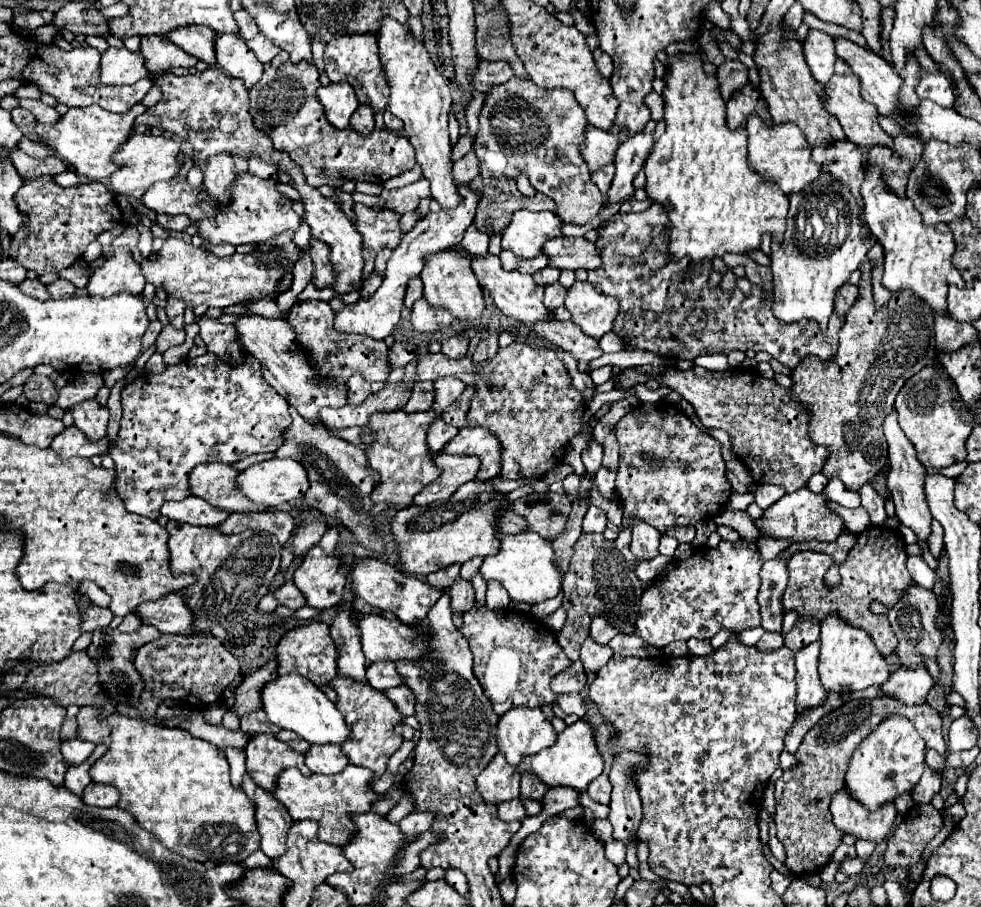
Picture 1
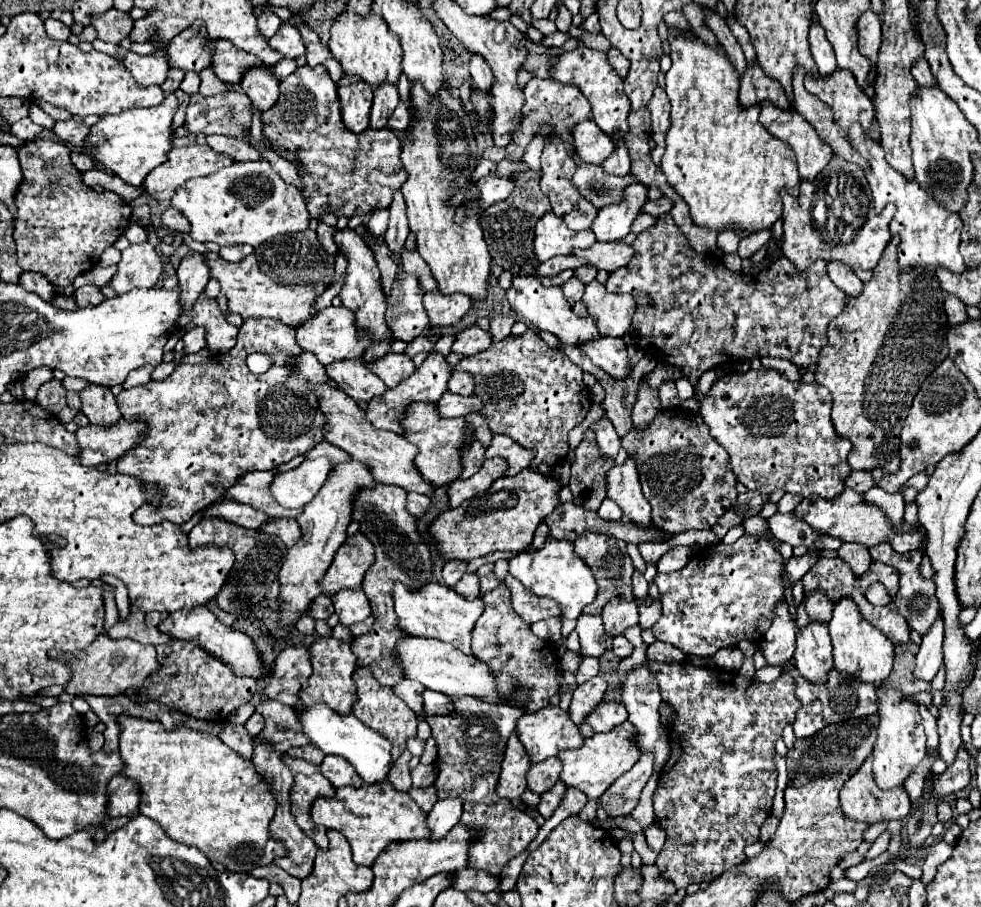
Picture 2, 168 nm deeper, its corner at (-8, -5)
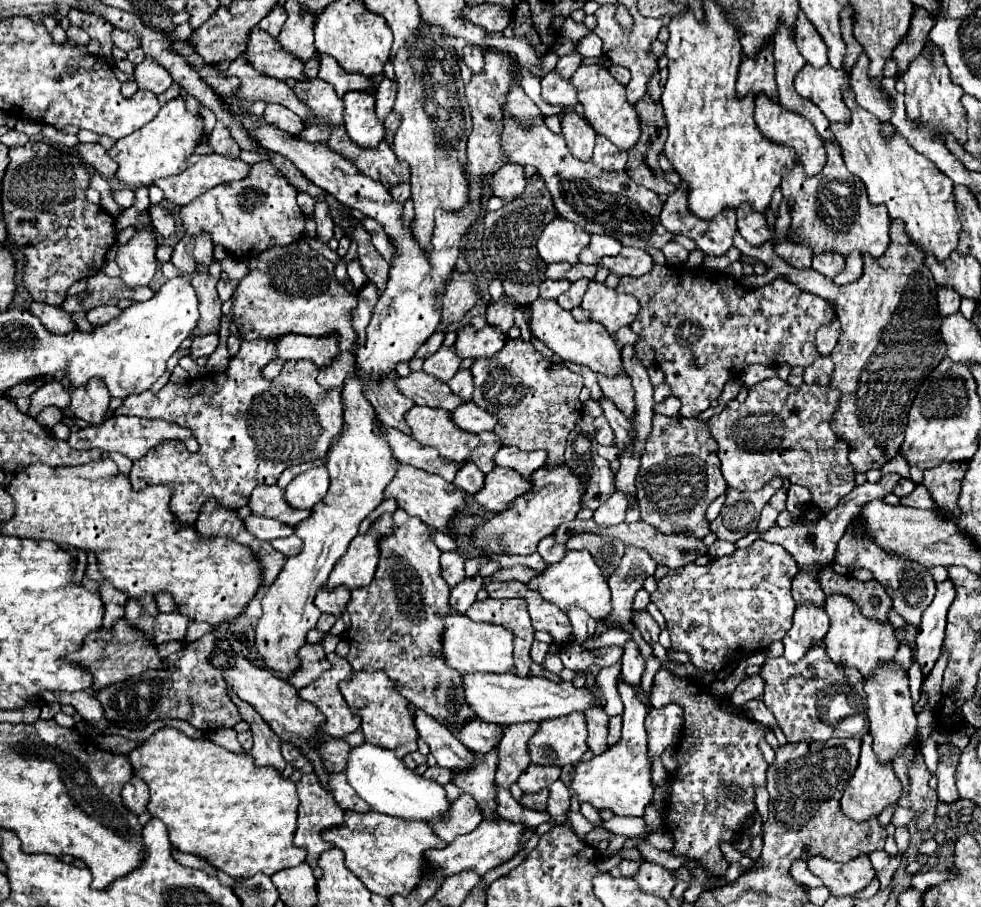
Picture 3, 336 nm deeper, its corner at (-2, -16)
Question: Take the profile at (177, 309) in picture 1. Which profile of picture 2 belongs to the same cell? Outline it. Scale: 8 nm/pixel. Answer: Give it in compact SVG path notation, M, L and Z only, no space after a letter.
M191 251L187 257L183 257L177 267L177 277L179 277L179 285L181 285L183 309L189 311L195 305L195 299L203 293L209 277L211 277L205 255Z

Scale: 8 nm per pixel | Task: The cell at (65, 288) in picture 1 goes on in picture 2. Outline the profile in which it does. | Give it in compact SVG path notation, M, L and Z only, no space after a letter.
M85 285L85 287L79 287L75 291L75 301L79 307L91 307L91 305L99 305L105 301L103 293L99 287L93 287L93 285Z

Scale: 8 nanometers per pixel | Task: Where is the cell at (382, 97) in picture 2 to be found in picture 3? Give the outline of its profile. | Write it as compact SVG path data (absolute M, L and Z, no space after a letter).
M383 78L377 92L375 92L375 112L377 112L377 118L383 122L389 112L393 110L393 102L395 102L395 82L389 80L389 78Z

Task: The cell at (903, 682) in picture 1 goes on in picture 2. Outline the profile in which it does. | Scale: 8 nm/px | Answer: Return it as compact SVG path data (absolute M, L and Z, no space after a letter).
M937 617L935 625L931 625L931 629L923 635L921 647L915 657L915 677L933 681L939 667L943 665L943 617Z

